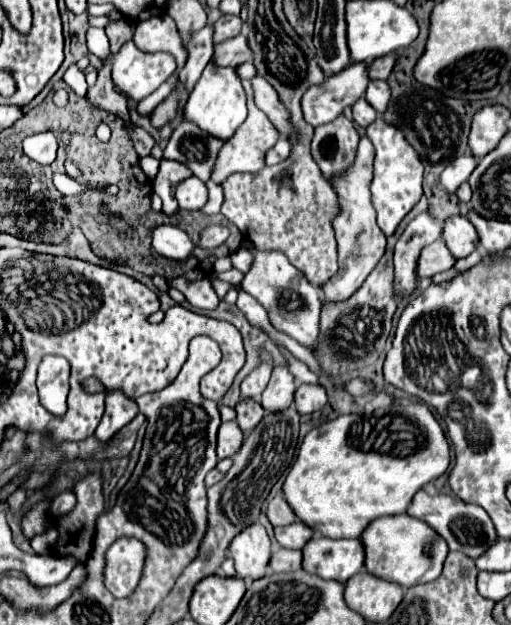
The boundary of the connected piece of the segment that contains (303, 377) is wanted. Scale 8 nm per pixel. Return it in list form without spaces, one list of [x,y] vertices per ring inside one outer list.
[[[281,348],[281,352],[289,360],[289,370],[293,372],[297,384],[319,384],[319,376],[315,372],[305,368],[299,360],[293,360],[293,356],[289,356],[289,352],[285,352],[285,348]]]

